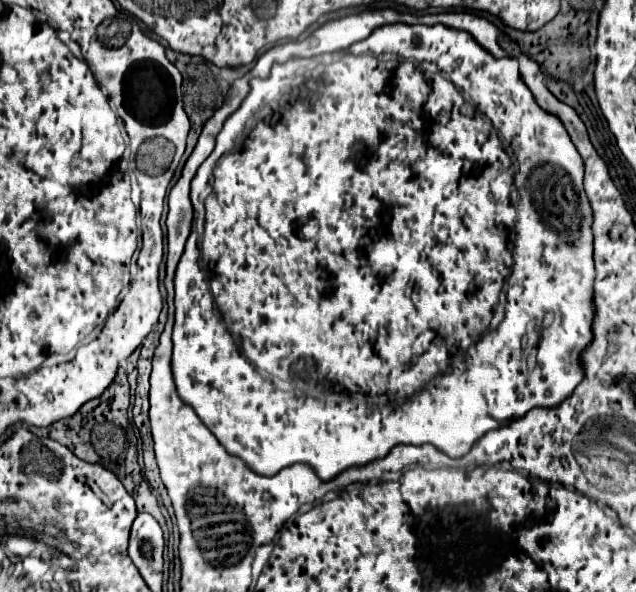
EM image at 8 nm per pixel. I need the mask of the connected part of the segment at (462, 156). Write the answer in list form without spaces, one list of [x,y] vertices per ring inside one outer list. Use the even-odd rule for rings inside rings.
[[[397,22],[397,24],[383,24],[381,28],[375,28],[373,34],[365,40],[361,40],[359,44],[355,46],[365,46],[365,52],[363,54],[353,54],[355,50],[349,48],[349,50],[343,50],[335,56],[339,56],[337,60],[325,64],[325,62],[315,62],[313,58],[291,58],[283,64],[275,62],[273,68],[271,68],[271,74],[269,78],[261,80],[261,78],[251,78],[249,86],[249,94],[247,98],[241,102],[241,106],[225,120],[223,124],[223,130],[219,132],[217,136],[217,146],[215,150],[211,152],[211,156],[201,164],[201,168],[197,170],[195,177],[191,182],[190,199],[194,208],[194,218],[191,225],[191,234],[187,239],[186,245],[193,250],[187,254],[187,264],[185,260],[181,260],[181,264],[177,264],[177,270],[175,270],[175,278],[173,278],[173,284],[175,284],[175,326],[173,326],[173,360],[171,360],[171,368],[173,368],[173,374],[175,374],[175,386],[177,386],[177,392],[181,396],[183,402],[187,402],[189,406],[193,406],[195,414],[201,418],[201,422],[213,432],[213,436],[221,442],[221,446],[241,458],[253,472],[257,474],[265,474],[265,476],[271,476],[271,474],[277,474],[281,468],[287,468],[291,464],[297,464],[297,462],[305,462],[309,464],[315,474],[321,478],[321,480],[331,480],[335,476],[339,476],[341,472],[345,472],[347,468],[353,468],[353,466],[365,466],[365,464],[371,464],[373,460],[379,460],[379,458],[385,458],[389,454],[389,450],[397,444],[415,444],[415,446],[421,446],[421,444],[431,444],[435,448],[439,448],[441,452],[445,452],[447,456],[451,458],[461,458],[465,456],[473,444],[483,436],[487,434],[489,430],[495,430],[495,428],[501,428],[505,424],[509,424],[511,420],[515,418],[521,418],[527,410],[533,410],[533,408],[553,408],[553,406],[559,406],[563,400],[567,400],[571,396],[571,392],[575,390],[575,386],[583,380],[583,366],[581,366],[581,352],[587,350],[587,346],[591,344],[593,340],[593,318],[595,318],[595,300],[593,300],[593,280],[595,280],[595,262],[593,262],[593,230],[591,230],[591,224],[593,224],[593,208],[589,204],[589,198],[585,194],[585,186],[583,186],[583,176],[585,176],[585,164],[583,164],[583,158],[581,154],[577,152],[577,148],[571,144],[571,138],[563,126],[563,122],[543,110],[535,96],[531,94],[531,90],[527,88],[527,84],[523,82],[519,70],[517,70],[517,60],[515,58],[495,58],[493,54],[489,54],[481,44],[475,42],[475,38],[469,34],[469,32],[461,32],[461,30],[455,30],[455,28],[447,28],[445,24],[433,24],[433,26],[427,26],[427,24],[405,24],[405,22]],[[371,46],[383,46],[383,52],[377,54],[377,52],[371,52]],[[387,56],[405,56],[409,60],[389,60]],[[427,60],[433,60],[441,72],[433,72],[433,62],[427,62]],[[193,232],[199,235],[199,260],[197,260],[197,250],[193,245]],[[205,268],[209,272],[217,272],[217,286],[215,284],[209,284],[209,278],[205,274]],[[507,282],[507,308],[505,308],[505,318],[503,322],[499,324],[499,328],[491,334],[491,340],[489,342],[481,342],[481,336],[483,332],[489,328],[489,322],[491,322],[491,316],[493,316],[493,306],[499,302],[499,294],[503,290]],[[551,312],[553,314],[553,320],[551,324],[543,330],[543,334],[539,336],[537,332],[529,332],[527,330],[527,324],[529,320],[537,320],[537,322],[543,322],[545,320],[545,314]],[[533,336],[539,336],[539,342],[537,342],[537,362],[535,362],[535,368],[529,372],[527,370],[527,360],[525,360],[525,354],[521,354],[521,364],[519,364],[519,348],[521,348],[521,340],[523,338],[529,338],[531,346],[533,346]],[[509,344],[517,344],[517,364],[519,364],[519,370],[509,370],[509,356],[505,356],[505,348],[509,348]],[[389,374],[399,374],[399,382],[397,382],[397,388],[395,390],[389,390]]]

